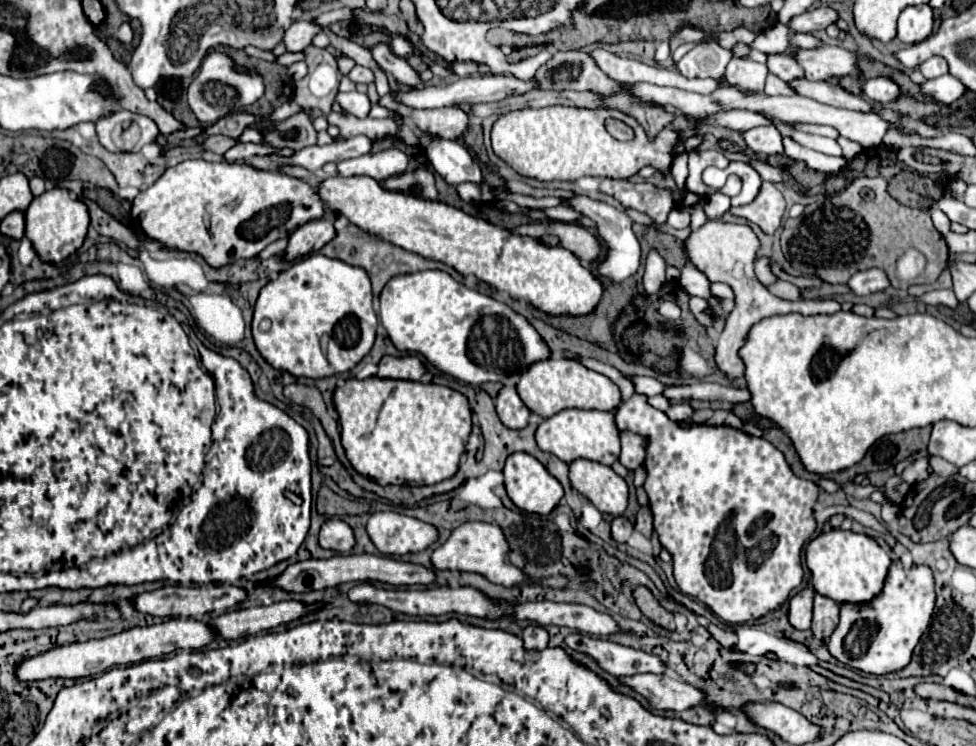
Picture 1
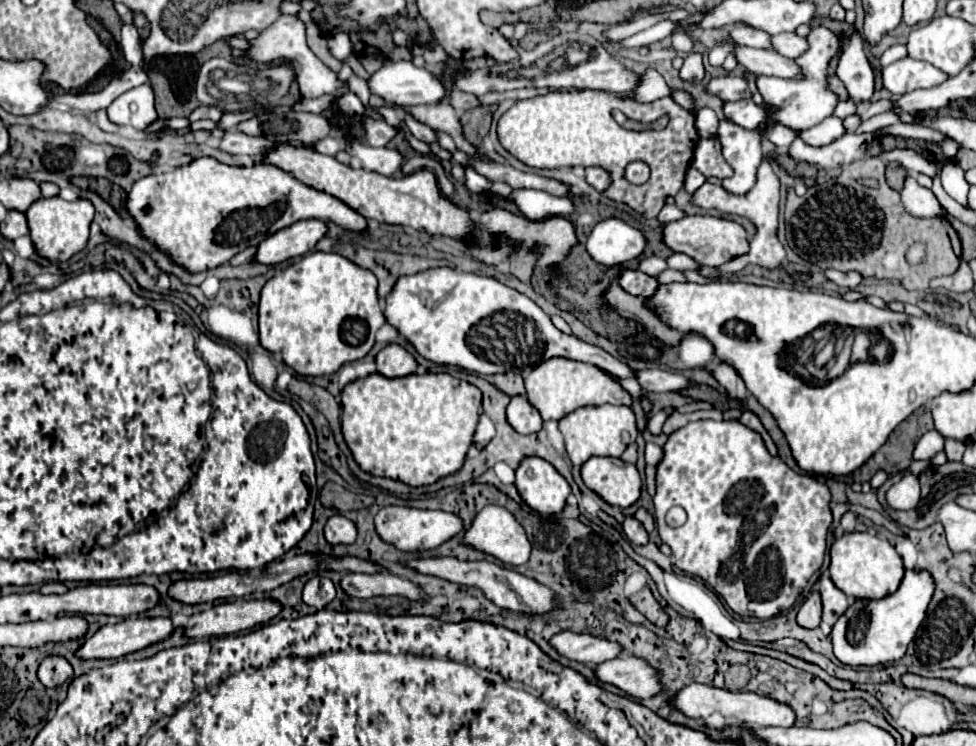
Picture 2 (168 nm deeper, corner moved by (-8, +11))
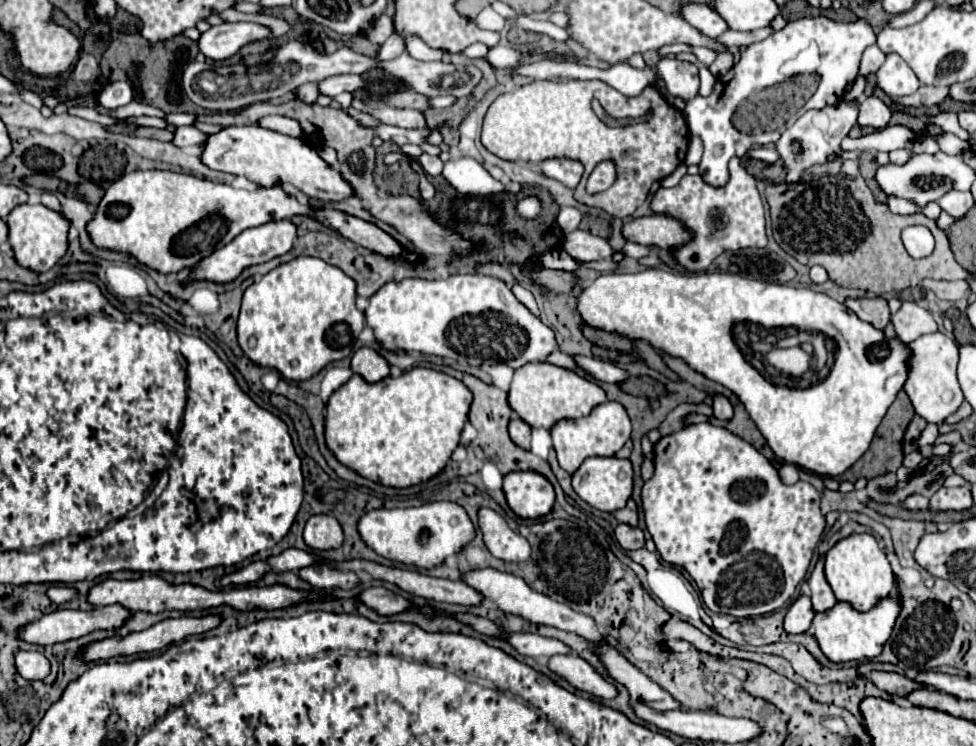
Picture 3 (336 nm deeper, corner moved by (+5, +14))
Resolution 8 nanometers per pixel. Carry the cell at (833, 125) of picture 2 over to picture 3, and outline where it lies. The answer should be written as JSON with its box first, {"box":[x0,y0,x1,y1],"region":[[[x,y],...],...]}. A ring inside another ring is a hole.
{"box":[777,103,859,183],"region":[[[837,103],[837,105],[825,107],[825,109],[813,109],[813,111],[803,113],[797,119],[797,123],[793,127],[789,127],[777,141],[777,153],[783,161],[787,183],[797,183],[803,171],[807,171],[815,165],[829,163],[829,157],[833,157],[833,155],[837,155],[841,161],[853,159],[853,153],[841,149],[841,139],[847,137],[849,129],[857,123],[857,113],[859,113],[857,107],[851,107],[845,103]]]}

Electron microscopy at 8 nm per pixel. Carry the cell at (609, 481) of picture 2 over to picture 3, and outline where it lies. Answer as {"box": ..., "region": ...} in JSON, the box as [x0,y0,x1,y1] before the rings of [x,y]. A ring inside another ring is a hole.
{"box":[573,457,633,513],"region":[[[589,457],[573,473],[573,489],[591,507],[595,507],[599,511],[615,513],[617,509],[623,509],[627,505],[631,491],[633,491],[631,461],[629,459],[617,459],[617,457]]]}

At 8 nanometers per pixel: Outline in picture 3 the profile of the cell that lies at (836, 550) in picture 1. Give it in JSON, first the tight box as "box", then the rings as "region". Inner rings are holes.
{"box":[825,535,895,611],"region":[[[849,535],[841,539],[825,559],[825,575],[827,583],[831,585],[837,601],[849,603],[857,611],[869,611],[873,609],[881,599],[889,597],[895,577],[891,571],[891,565],[887,561],[885,551],[877,545],[873,535]]]}

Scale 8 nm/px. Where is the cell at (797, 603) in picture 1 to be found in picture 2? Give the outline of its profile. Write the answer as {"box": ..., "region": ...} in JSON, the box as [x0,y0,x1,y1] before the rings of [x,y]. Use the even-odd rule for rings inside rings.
{"box":[798,592,822,628],"region":[[[812,592],[798,610],[798,624],[804,628],[816,628],[820,624],[820,616],[822,616],[820,594]]]}

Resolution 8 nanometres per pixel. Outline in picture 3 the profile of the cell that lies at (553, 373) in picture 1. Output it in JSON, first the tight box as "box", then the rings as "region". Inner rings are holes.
{"box":[507,361,607,429],"region":[[[545,361],[529,363],[529,365],[523,365],[521,369],[517,369],[515,377],[511,381],[509,395],[507,395],[509,407],[533,429],[537,429],[537,427],[553,429],[553,425],[557,421],[585,417],[597,405],[601,405],[605,401],[607,401],[605,391],[599,385],[575,375],[569,369],[555,367]]]}

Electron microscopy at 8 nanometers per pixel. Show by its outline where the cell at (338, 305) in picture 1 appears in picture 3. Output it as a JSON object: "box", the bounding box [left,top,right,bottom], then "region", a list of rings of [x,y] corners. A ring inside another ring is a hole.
{"box":[237,257,365,381],"region":[[[297,257],[275,267],[245,289],[237,321],[237,339],[251,363],[277,369],[285,379],[291,381],[305,381],[317,375],[325,365],[351,355],[351,347],[363,327],[365,315],[355,307],[355,281],[323,259]]]}

